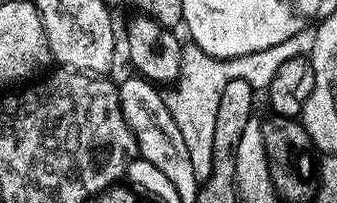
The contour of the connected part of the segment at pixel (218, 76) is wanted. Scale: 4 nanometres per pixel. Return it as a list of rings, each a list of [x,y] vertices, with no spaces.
[[[309,28],[294,32],[294,36],[290,36],[290,40],[282,40],[282,44],[273,44],[271,48],[262,48],[262,52],[250,52],[237,58],[215,58],[197,46],[184,46],[180,77],[164,94],[164,102],[170,108],[170,116],[174,116],[174,124],[178,124],[178,132],[182,132],[182,140],[186,140],[186,152],[190,152],[190,164],[197,182],[207,180],[212,171],[214,128],[218,121],[218,104],[222,101],[226,84],[233,80],[246,80],[253,89],[266,90],[278,73],[278,67],[286,64],[286,60],[311,55],[315,39],[315,29]]]

